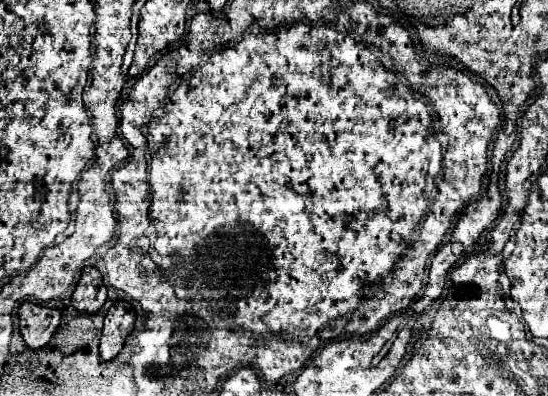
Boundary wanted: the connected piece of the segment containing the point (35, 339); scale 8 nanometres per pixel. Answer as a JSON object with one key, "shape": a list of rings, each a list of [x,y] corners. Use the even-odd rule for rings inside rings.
{"shape":[[[21,304],[19,308],[19,332],[27,348],[41,350],[51,340],[61,322],[59,310],[43,308],[37,304]]]}

